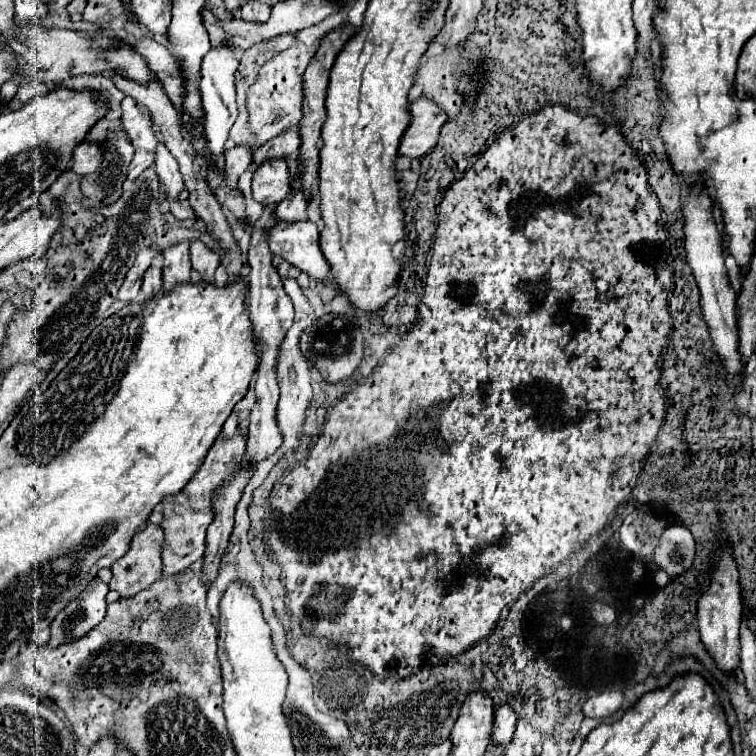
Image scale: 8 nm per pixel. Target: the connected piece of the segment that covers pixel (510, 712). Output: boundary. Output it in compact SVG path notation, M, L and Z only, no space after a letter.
M502 705L496 709L494 731L492 731L492 745L506 747L512 741L512 733L516 727L516 711L510 705Z

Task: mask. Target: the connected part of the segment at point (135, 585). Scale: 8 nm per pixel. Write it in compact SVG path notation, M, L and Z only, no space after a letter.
M146 525L144 529L140 529L132 537L128 553L112 565L114 577L112 577L112 581L110 581L108 587L114 589L114 591L118 591L122 597L134 597L142 589L150 587L162 575L160 551L162 551L162 529L158 529L158 525Z

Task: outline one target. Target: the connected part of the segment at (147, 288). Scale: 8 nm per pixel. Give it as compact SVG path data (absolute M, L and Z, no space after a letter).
M156 257L154 263L146 269L142 279L142 293L150 299L162 291L162 257Z

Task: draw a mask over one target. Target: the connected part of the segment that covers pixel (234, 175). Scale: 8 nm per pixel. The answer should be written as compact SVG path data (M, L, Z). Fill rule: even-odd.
M236 145L234 149L226 151L224 153L224 159L226 159L226 173L228 173L228 183L230 185L236 185L238 177L250 169L252 161L254 161L254 153L252 153L252 147L250 145Z

